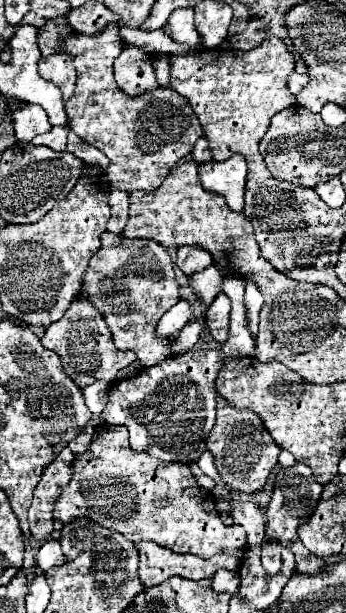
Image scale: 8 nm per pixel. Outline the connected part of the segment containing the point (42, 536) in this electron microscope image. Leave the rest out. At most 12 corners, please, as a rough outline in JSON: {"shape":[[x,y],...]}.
{"shape":[[65,448],[43,470],[29,508],[33,538],[53,532],[53,502],[71,480]]}

